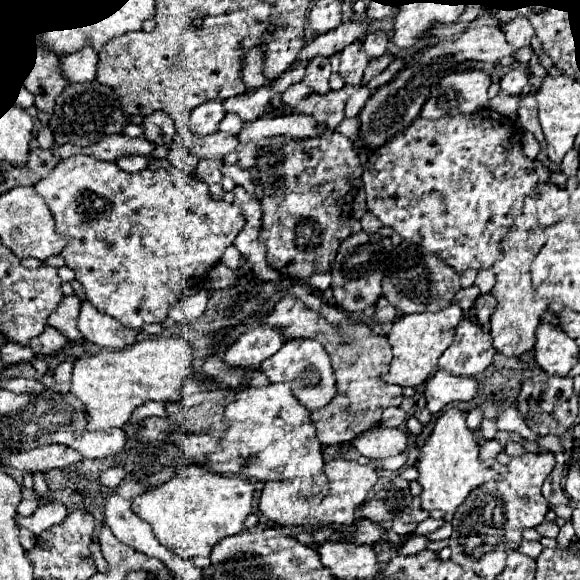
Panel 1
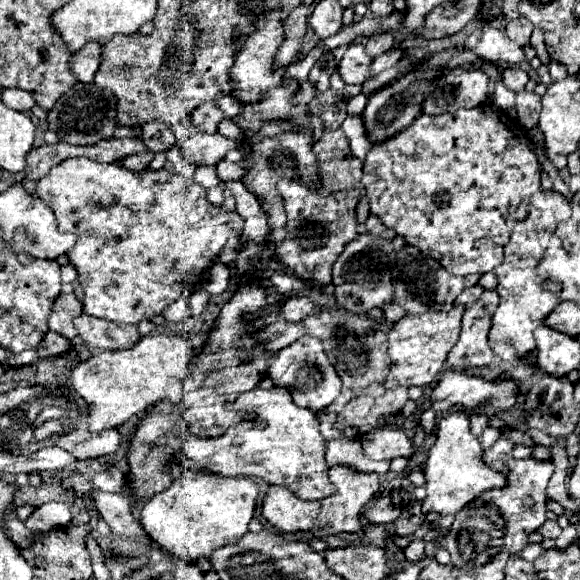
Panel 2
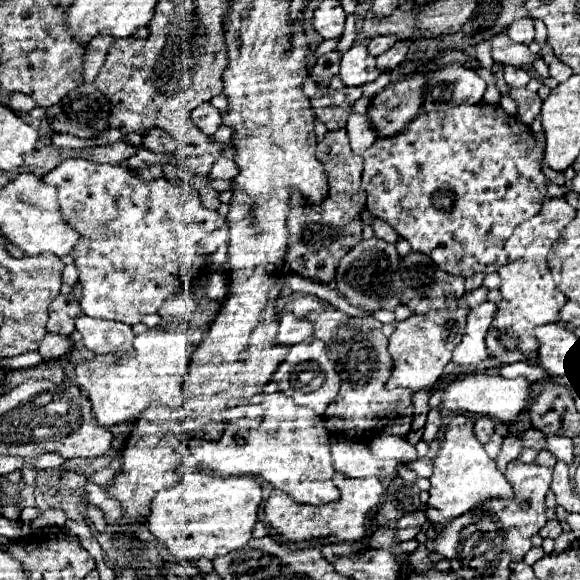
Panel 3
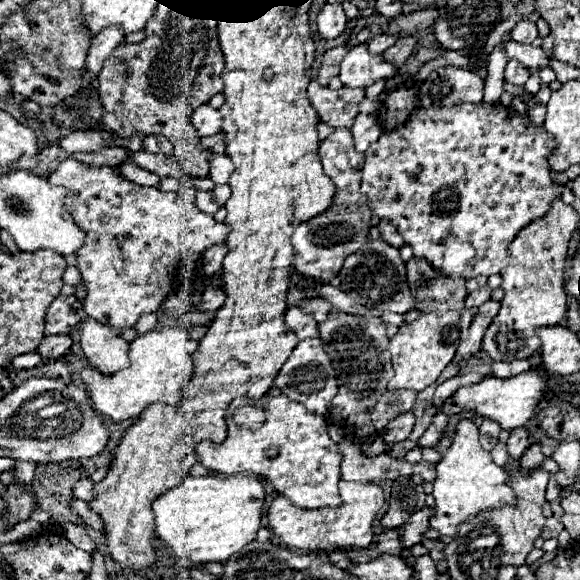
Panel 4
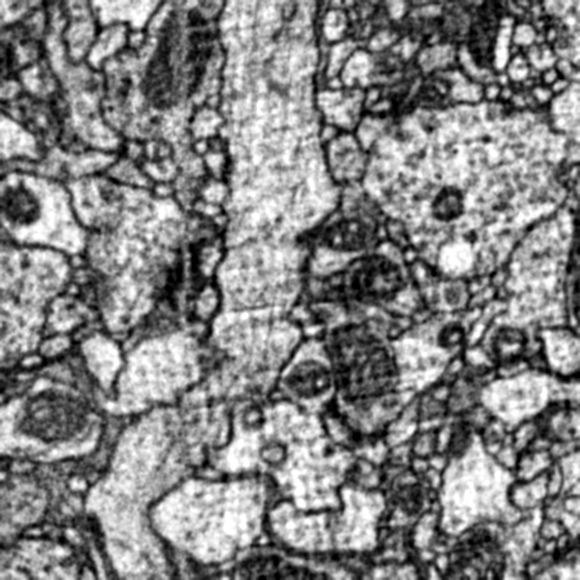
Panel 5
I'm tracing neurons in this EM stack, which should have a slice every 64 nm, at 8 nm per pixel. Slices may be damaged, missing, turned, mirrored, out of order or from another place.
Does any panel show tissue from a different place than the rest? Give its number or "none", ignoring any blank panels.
none

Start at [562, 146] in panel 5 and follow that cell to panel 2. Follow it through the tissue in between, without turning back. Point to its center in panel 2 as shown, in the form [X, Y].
[455, 185]

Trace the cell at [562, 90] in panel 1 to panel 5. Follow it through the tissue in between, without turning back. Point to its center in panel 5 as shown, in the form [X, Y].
[572, 112]

